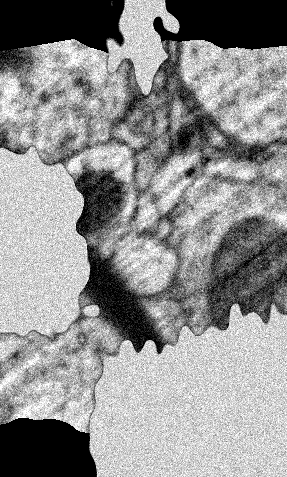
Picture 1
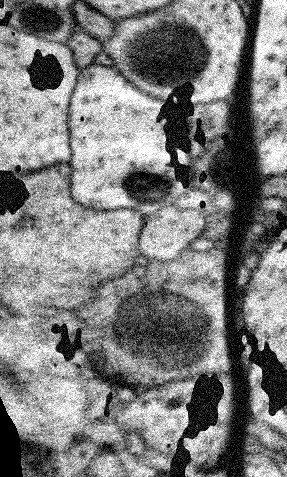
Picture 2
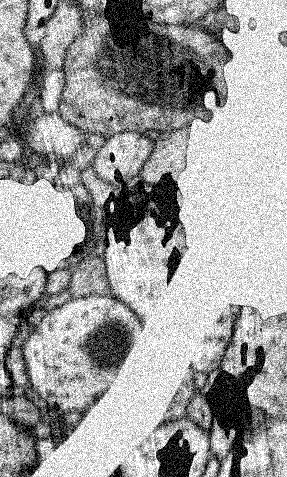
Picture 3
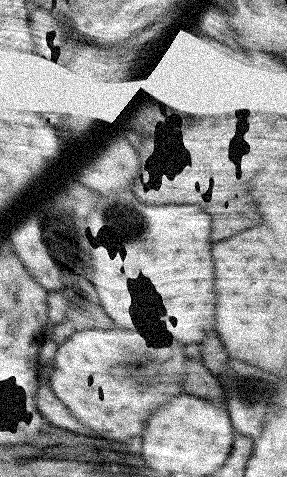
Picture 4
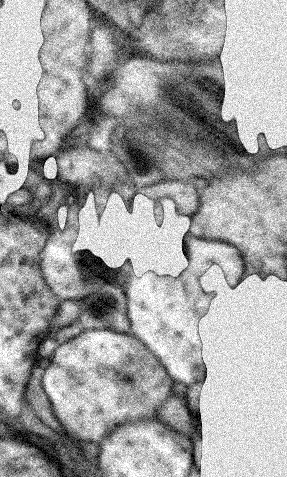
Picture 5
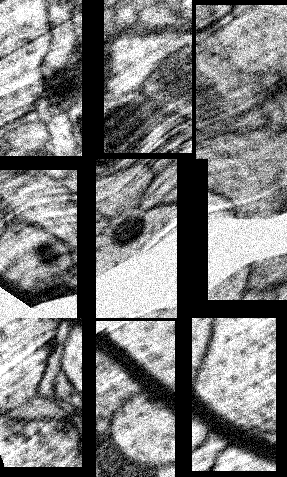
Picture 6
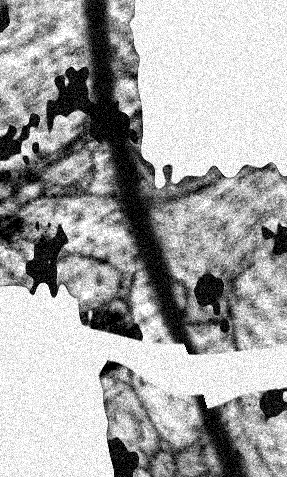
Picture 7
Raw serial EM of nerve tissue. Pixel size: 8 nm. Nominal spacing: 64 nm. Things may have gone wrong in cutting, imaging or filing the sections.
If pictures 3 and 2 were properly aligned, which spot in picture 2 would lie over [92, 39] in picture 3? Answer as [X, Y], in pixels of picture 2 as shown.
[214, 344]

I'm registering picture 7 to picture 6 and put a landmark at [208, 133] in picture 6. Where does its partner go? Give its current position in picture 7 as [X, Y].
[176, 196]

